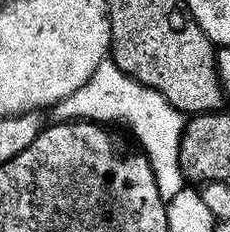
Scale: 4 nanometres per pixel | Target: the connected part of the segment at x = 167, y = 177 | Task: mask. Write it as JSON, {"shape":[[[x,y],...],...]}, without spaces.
{"shape":[[[107,58],[93,71],[92,77],[79,90],[51,107],[51,121],[66,123],[69,120],[90,120],[94,123],[113,124],[124,122],[138,140],[138,145],[149,158],[152,172],[156,176],[156,188],[162,201],[168,203],[186,186],[180,170],[180,138],[185,128],[185,115],[176,110],[162,94],[142,83],[135,82],[124,74],[113,60]]]}

